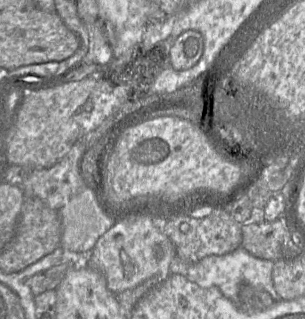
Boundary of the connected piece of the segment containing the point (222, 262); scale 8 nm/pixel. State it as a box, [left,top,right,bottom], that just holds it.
[185,246,285,302]

